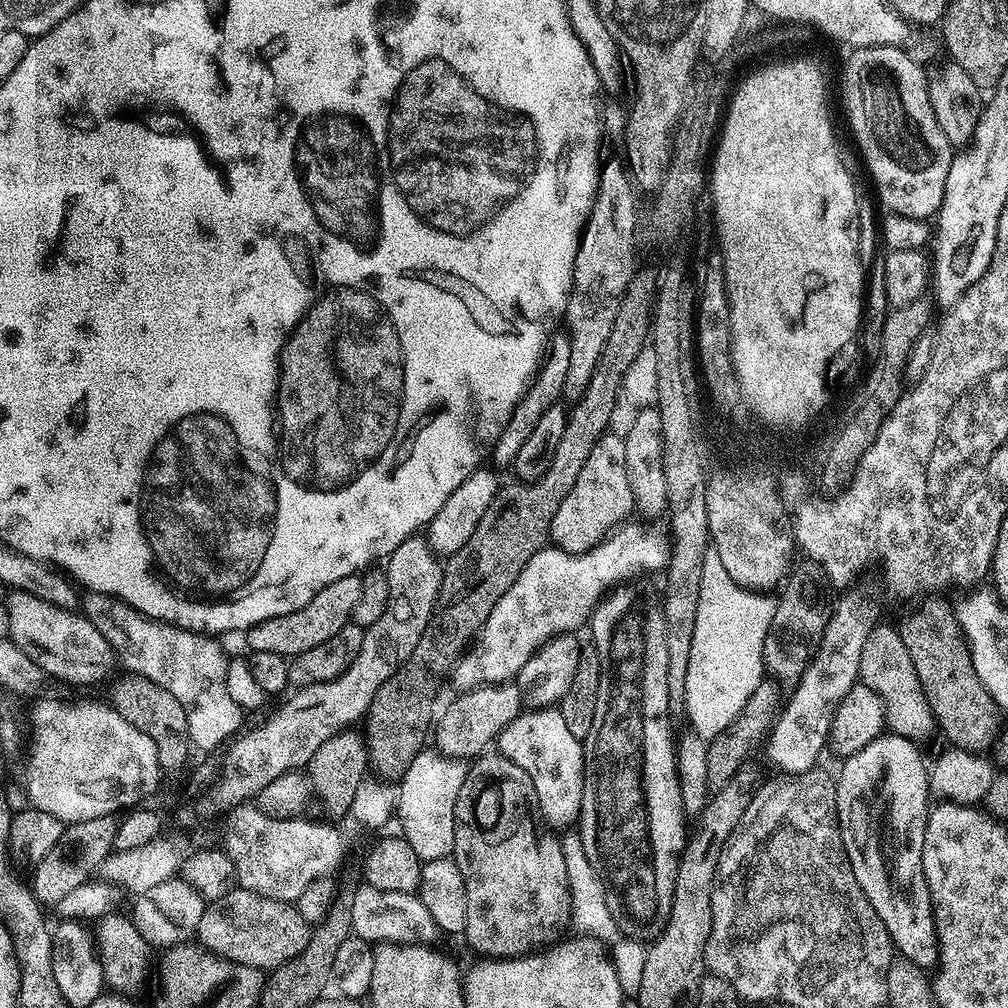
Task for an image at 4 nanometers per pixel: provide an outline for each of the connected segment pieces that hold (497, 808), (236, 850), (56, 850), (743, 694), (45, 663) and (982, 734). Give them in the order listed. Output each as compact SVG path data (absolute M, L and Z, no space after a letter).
M496 750L485 751L468 764L468 773L462 782L462 790L458 790L458 802L454 806L454 846L452 847L451 859L456 861L458 870L462 870L462 878L466 882L466 926L462 936L463 939L468 939L468 944L474 951L480 952L476 954L481 957L507 958L509 956L523 956L533 950L551 946L565 935L564 927L566 929L569 927L572 918L570 888L566 882L564 845L559 839L556 841L551 834L553 835L547 827L542 826L542 820L536 807L534 782L530 778L530 774L526 770L522 770L522 766L518 766L510 758L501 756L499 751Z
M243 803L227 813L228 821L224 824L224 844L222 851L226 853L236 868L236 884L250 890L254 894L262 894L266 898L294 902L314 882L314 878L329 875L344 860L344 840L336 828L328 824L315 824L305 818L270 818L251 803Z
M110 814L65 827L54 848L33 869L34 878L30 880L30 887L41 905L59 905L62 898L65 898L70 891L89 881L89 878L95 875L92 873L99 871L105 858L115 849L117 823L117 817Z
M716 551L706 552L693 645L684 672L684 708L693 730L704 742L712 741L732 725L746 706L746 698L765 679L764 639L775 609L776 600L771 595L738 585L727 574Z
M13 591L12 597L6 602L8 611L8 636L11 641L21 648L29 658L44 671L45 677L65 680L68 684L96 684L99 680L109 679L108 671L114 664L114 653L110 642L102 638L100 631L88 621L87 615L79 611L60 608L34 594Z
M928 598L920 606L905 620L904 625L899 625L898 631L909 648L910 658L914 658L914 666L930 702L937 729L942 736L944 732L951 747L977 754L987 753L1002 731L1000 707L974 670L968 640L964 637L953 605L948 605L944 598Z

